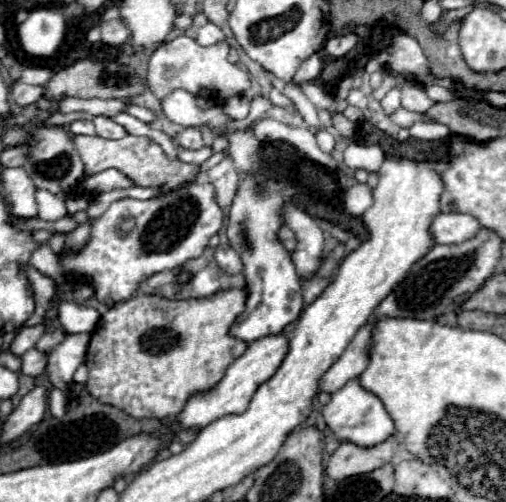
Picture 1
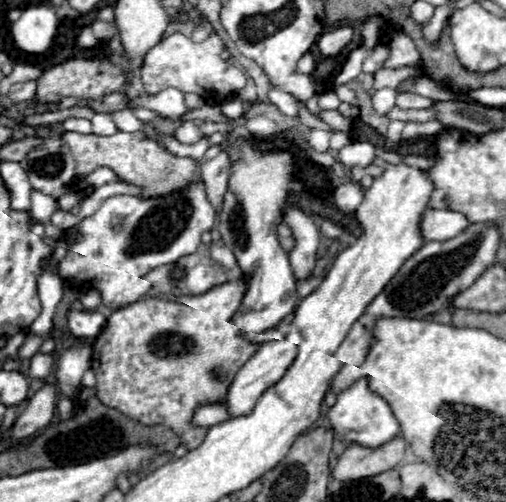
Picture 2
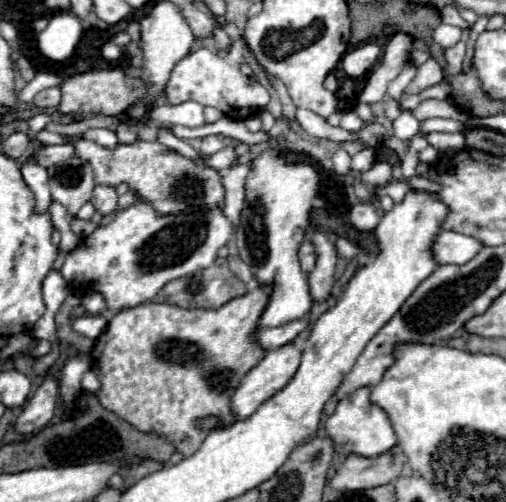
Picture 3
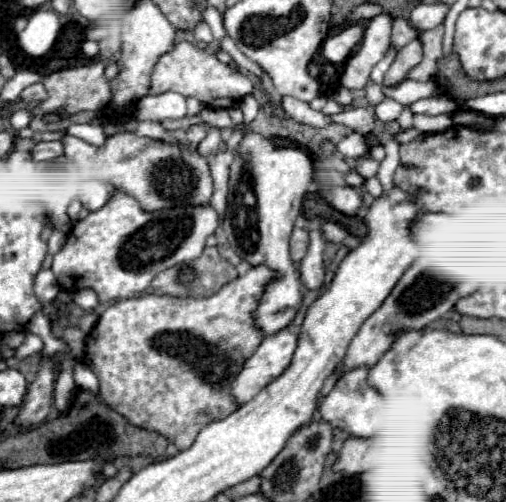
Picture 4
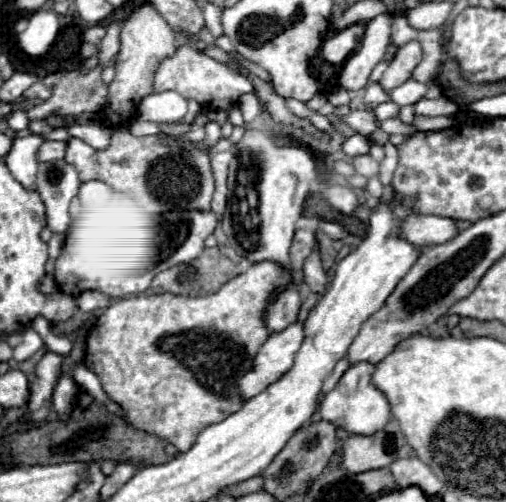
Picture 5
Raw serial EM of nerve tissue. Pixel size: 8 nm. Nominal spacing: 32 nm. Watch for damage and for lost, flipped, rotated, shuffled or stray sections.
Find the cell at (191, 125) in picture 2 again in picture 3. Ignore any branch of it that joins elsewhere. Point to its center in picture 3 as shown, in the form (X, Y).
(211, 145)

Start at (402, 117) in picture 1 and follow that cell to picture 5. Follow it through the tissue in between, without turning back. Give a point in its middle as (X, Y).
(440, 123)

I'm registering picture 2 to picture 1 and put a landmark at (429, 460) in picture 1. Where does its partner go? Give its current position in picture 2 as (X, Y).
(435, 464)

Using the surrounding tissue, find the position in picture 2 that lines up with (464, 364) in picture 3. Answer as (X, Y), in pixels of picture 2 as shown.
(451, 340)

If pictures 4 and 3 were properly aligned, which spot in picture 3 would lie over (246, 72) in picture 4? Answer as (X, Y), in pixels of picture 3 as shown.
(264, 84)

